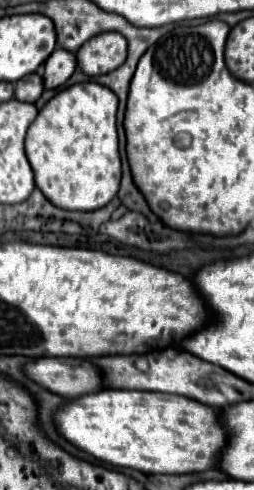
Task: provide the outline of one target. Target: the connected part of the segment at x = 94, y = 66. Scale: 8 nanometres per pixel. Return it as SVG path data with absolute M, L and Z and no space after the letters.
M101 33L85 41L77 51L77 65L95 77L109 73L127 59L127 39L121 33Z

